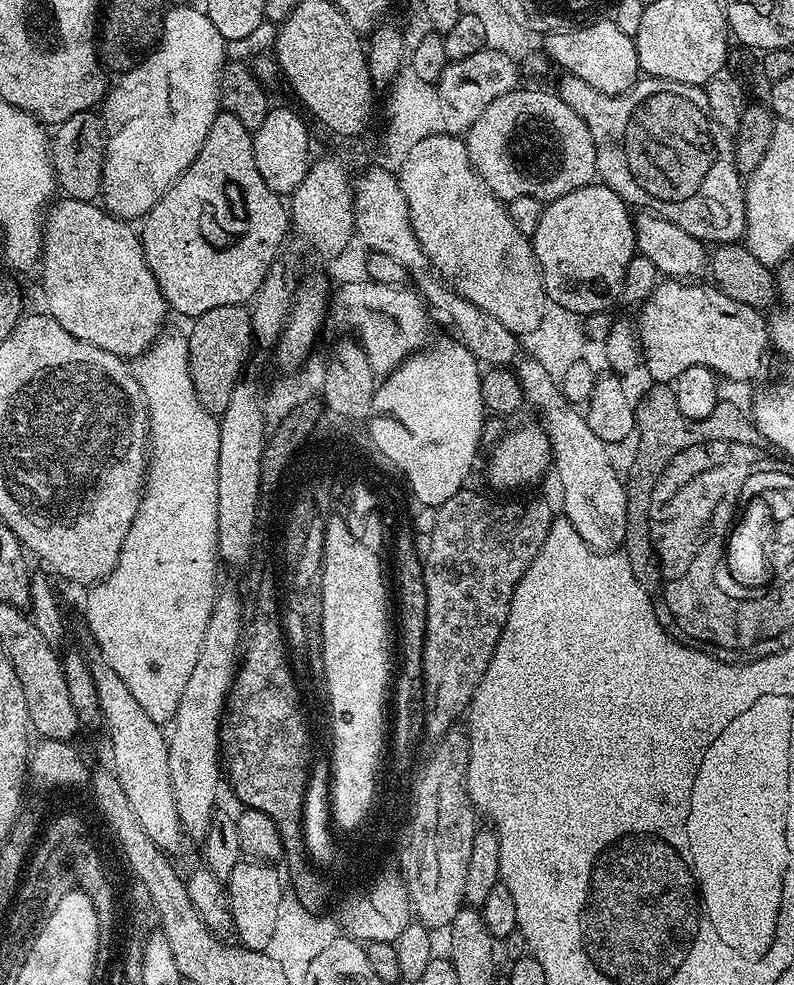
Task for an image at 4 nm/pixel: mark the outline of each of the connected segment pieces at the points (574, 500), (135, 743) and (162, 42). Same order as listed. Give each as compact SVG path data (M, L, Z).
M530 354L514 365L516 380L524 391L527 407L540 411L542 429L548 436L554 472L560 479L564 491L563 515L574 526L574 530L595 552L614 552L623 545L626 538L626 514L628 513L628 490L623 479L616 477L609 449L590 430L587 419L572 409L570 401L564 397L561 385L550 374L546 374L542 362Z
M84 634L80 644L98 690L98 706L104 715L103 727L108 728L108 740L112 743L111 771L115 772L118 782L122 782L122 790L126 790L126 798L130 798L130 806L134 814L138 814L138 822L142 822L146 834L150 834L150 838L154 838L165 852L175 853L175 848L185 843L186 837L178 818L178 806L174 806L174 786L170 786L170 754L165 729L156 724L142 706L138 706L134 694L130 694L130 686L114 674L91 635Z
M180 4L177 8L169 7L164 13L164 26L160 34L160 39L155 48L136 65L135 68L129 68L127 72L119 77L120 85L116 89L107 93L103 101L102 123L104 126L104 139L102 147L104 150L104 165L102 166L102 176L100 178L100 195L103 208L112 216L119 216L121 220L129 222L137 218L143 218L148 215L151 208L156 205L166 194L166 190L174 181L176 181L183 172L188 169L190 162L198 158L198 150L202 150L202 142L206 142L206 134L210 134L210 126L214 122L216 113L221 111L220 106L220 72L225 66L226 57L224 57L224 48L226 42L222 34L218 34L214 22L210 22L207 12L203 7L196 6L191 8L188 4Z

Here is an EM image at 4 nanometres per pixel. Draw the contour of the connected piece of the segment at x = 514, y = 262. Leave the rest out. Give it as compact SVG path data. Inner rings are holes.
M437 134L422 139L411 147L398 173L402 194L408 203L408 217L420 248L428 255L429 265L449 288L474 306L502 322L516 337L531 334L542 322L546 307L544 283L532 241L510 222L505 201L492 195L491 190L472 168L463 139L456 134Z

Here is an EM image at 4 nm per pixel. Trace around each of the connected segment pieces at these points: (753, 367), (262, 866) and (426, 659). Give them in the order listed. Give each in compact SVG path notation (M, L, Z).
M664 278L659 281L661 284L649 294L644 300L644 305L640 308L640 320L638 319L638 335L640 337L640 350L642 353L643 367L648 367L648 372L656 382L674 382L682 370L690 370L690 366L706 366L713 372L724 376L728 380L760 380L768 372L768 352L770 356L770 329L765 313L759 308L751 308L743 302L738 302L734 298L727 297L720 292L719 287L708 284L696 284L700 282L689 282L675 278Z
M244 858L234 866L233 873L226 881L228 906L232 910L234 936L237 936L235 939L255 952L263 952L270 946L274 922L278 919L278 902L282 902L282 894L286 890L281 873L279 876L272 868L275 867L271 863Z
M470 488L460 489L458 494L448 498L446 502L439 505L433 513L432 530L428 542L428 550L424 552L424 572L423 581L426 584L427 598L427 624L426 634L423 644L423 674L422 674L422 701L423 701L423 735L437 742L444 735L454 728L456 719L463 717L468 710L468 704L473 698L482 677L488 669L490 658L493 657L493 650L497 646L498 638L501 637L501 631L505 626L505 620L509 614L510 602L513 598L513 592L517 588L518 582L529 569L534 558L537 557L538 550L542 548L546 540L546 534L549 533L550 526L554 519L551 506L544 500L530 500L528 502L516 502L514 504L504 504L502 506L490 502L488 499L480 496L476 492L470 491Z

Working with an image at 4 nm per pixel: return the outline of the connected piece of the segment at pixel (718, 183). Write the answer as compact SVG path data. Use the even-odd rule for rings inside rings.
M564 74L561 77L554 91L586 122L590 138L594 138L597 177L621 196L625 204L636 210L652 209L657 216L674 222L674 226L682 226L686 234L712 246L735 244L743 237L746 226L744 184L742 174L736 169L734 140L712 120L710 102L706 102L703 87L641 78L629 92L611 96L594 90L594 86L586 86L577 76Z

